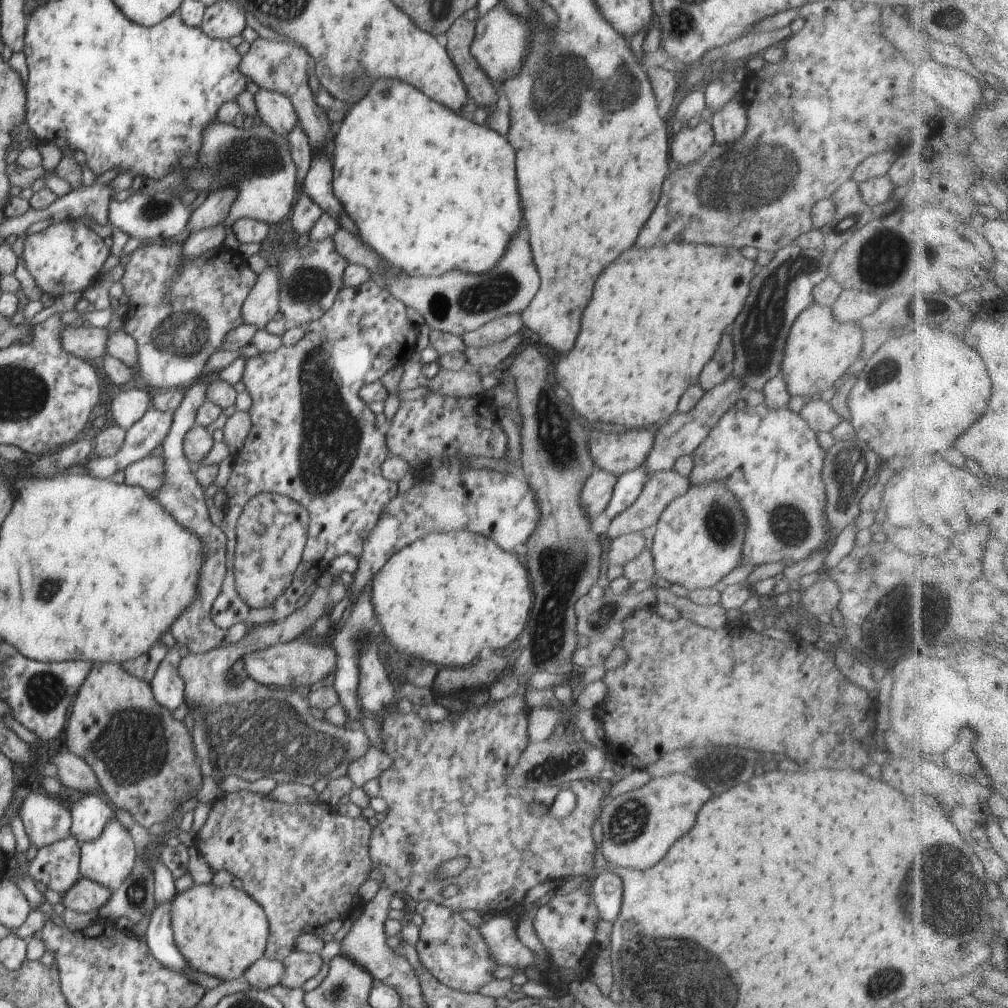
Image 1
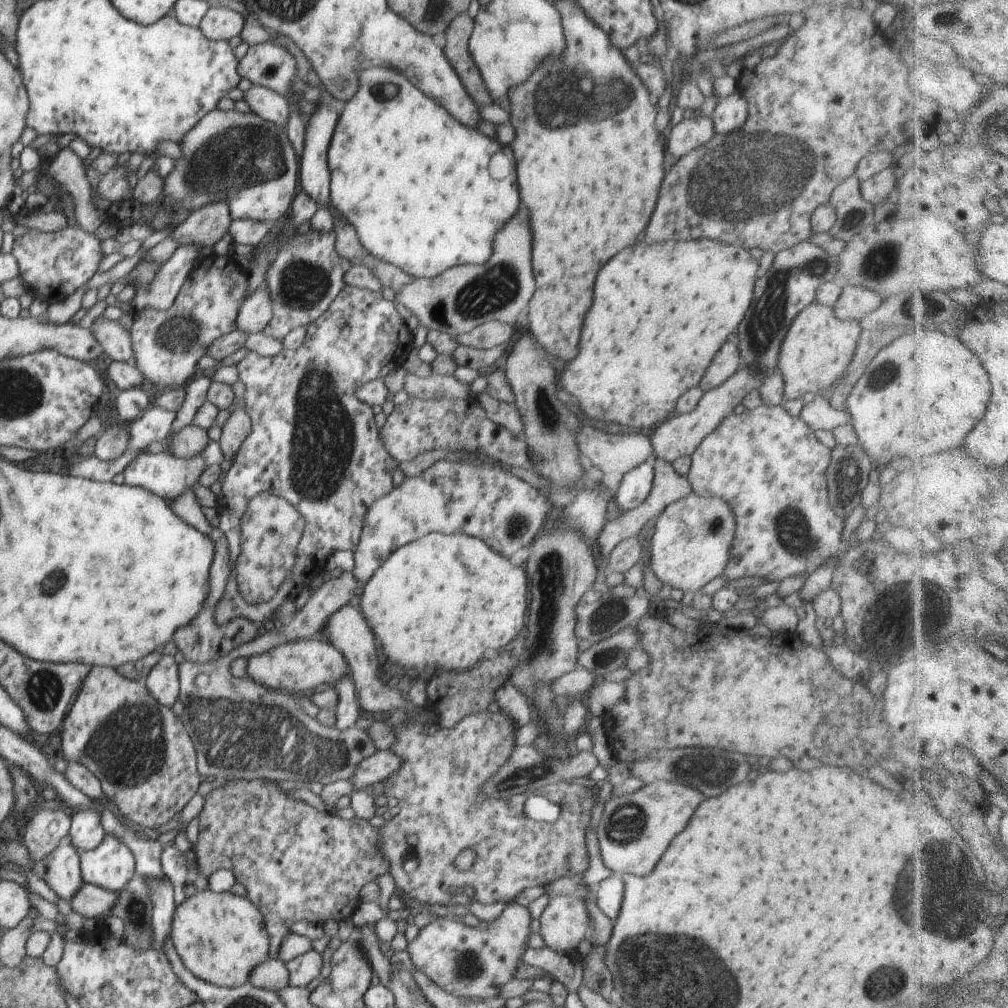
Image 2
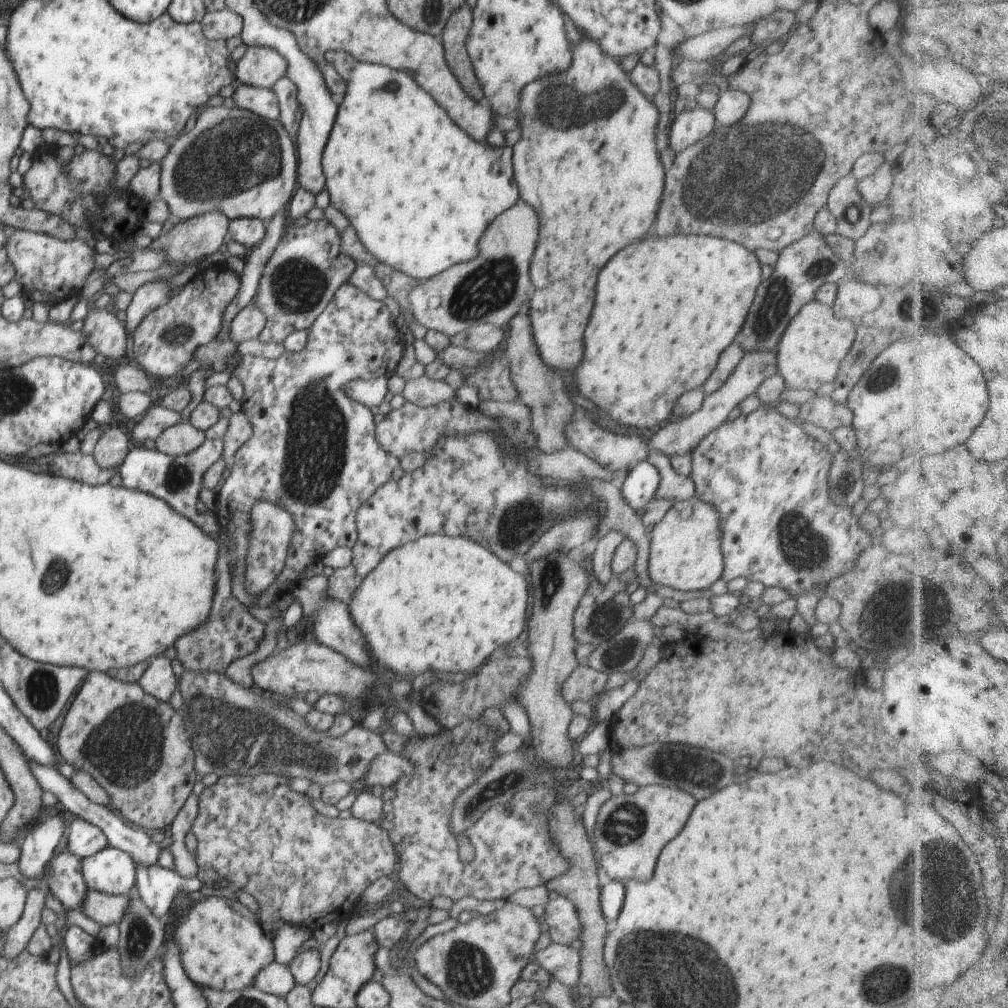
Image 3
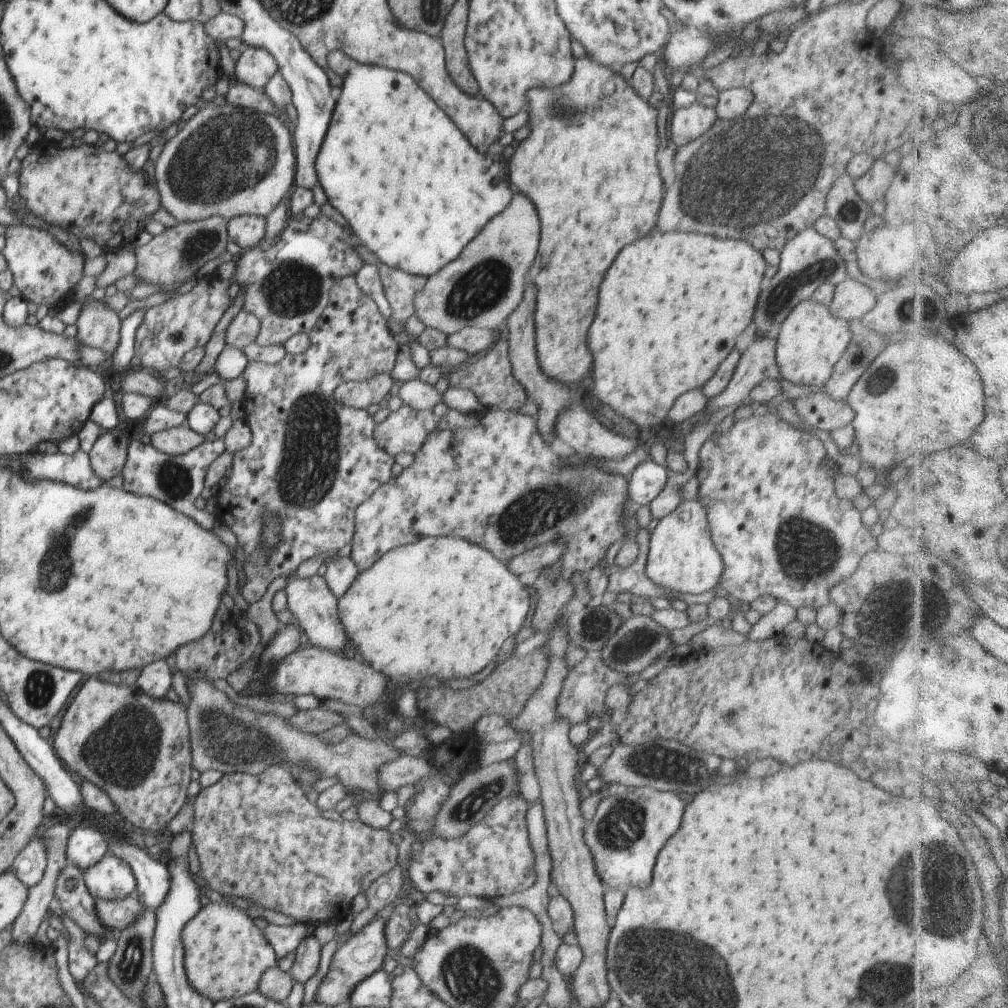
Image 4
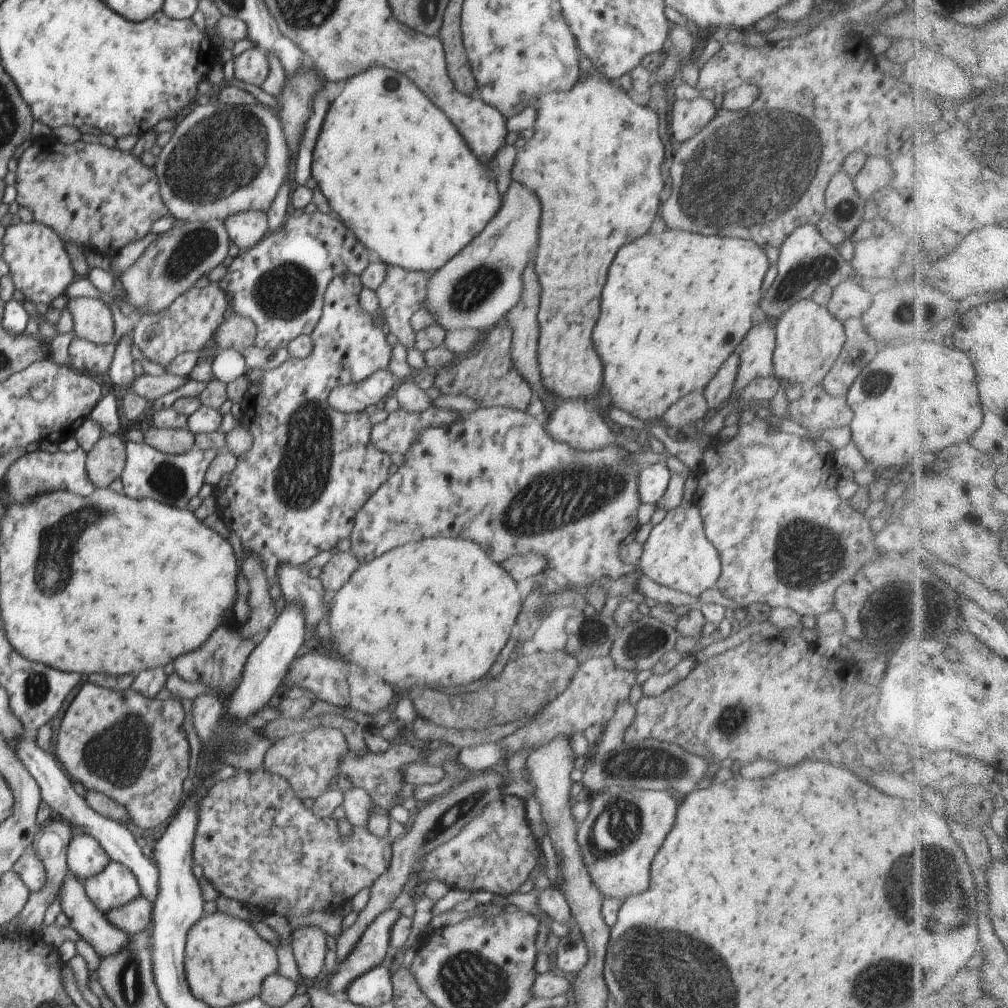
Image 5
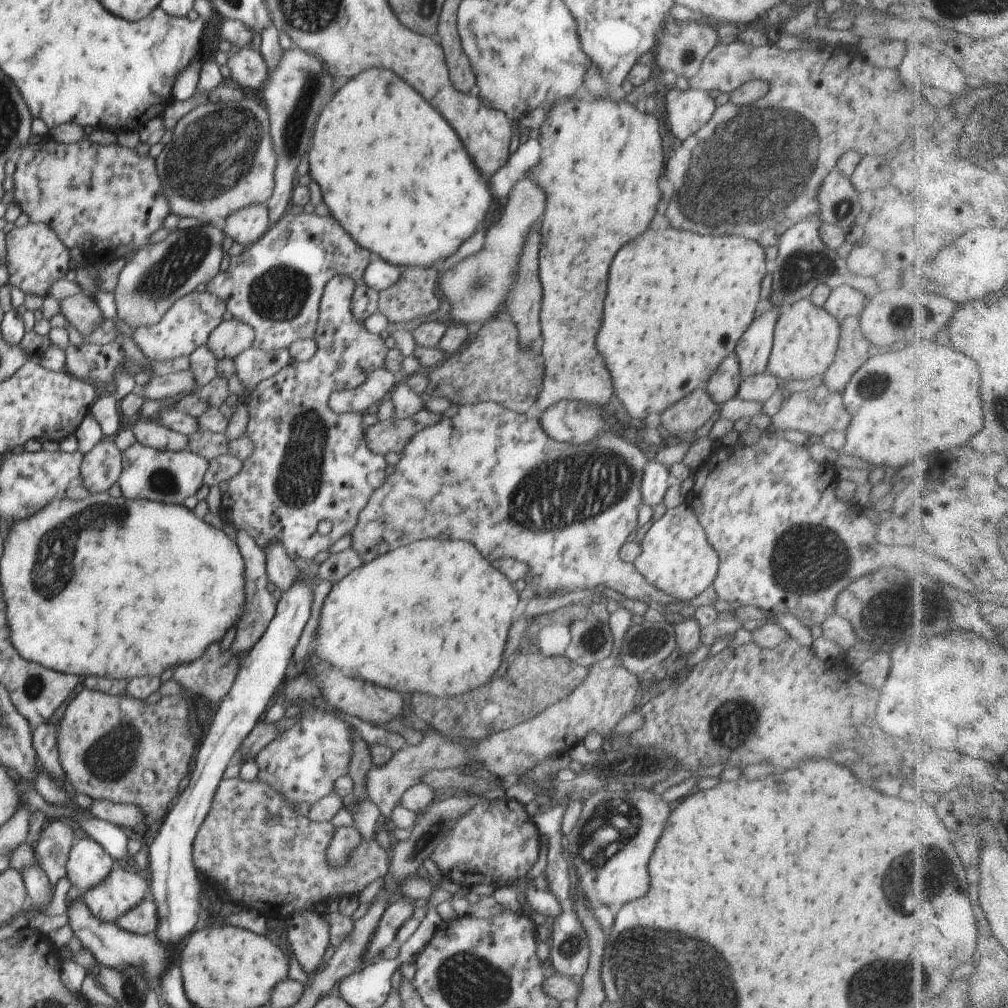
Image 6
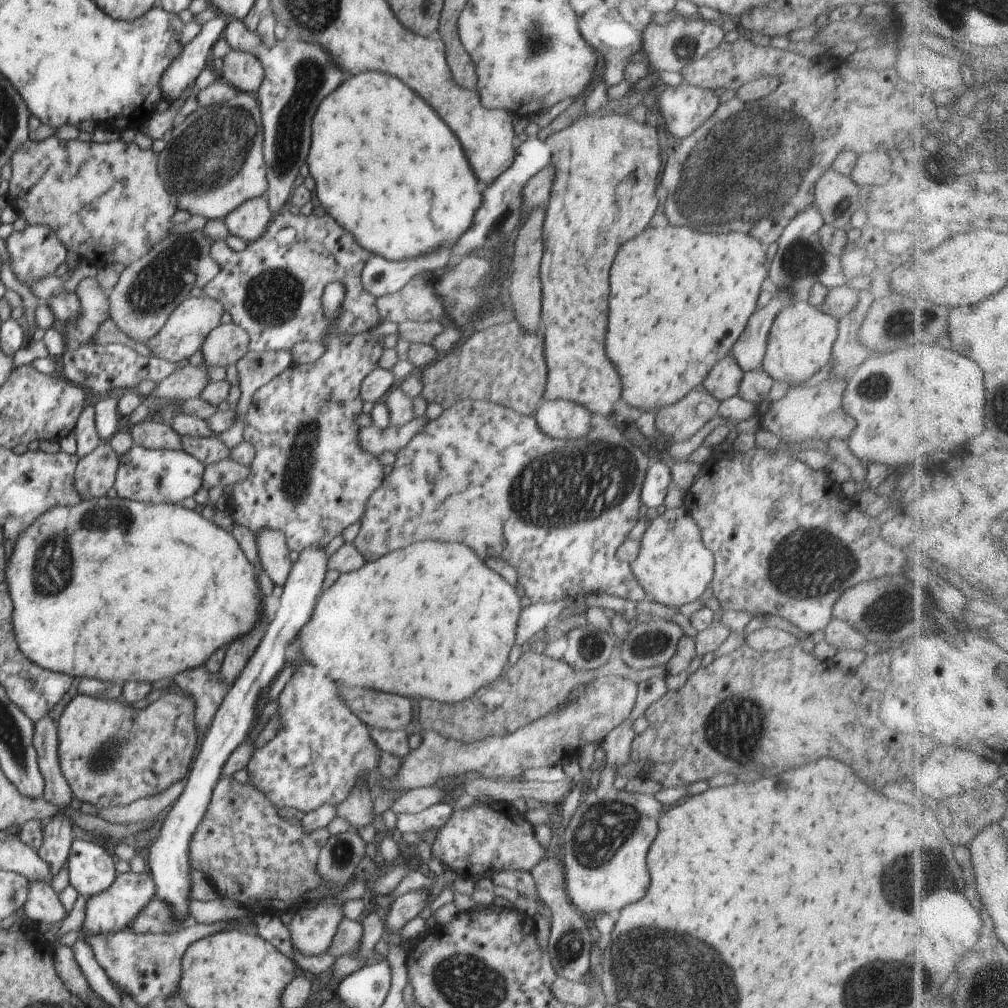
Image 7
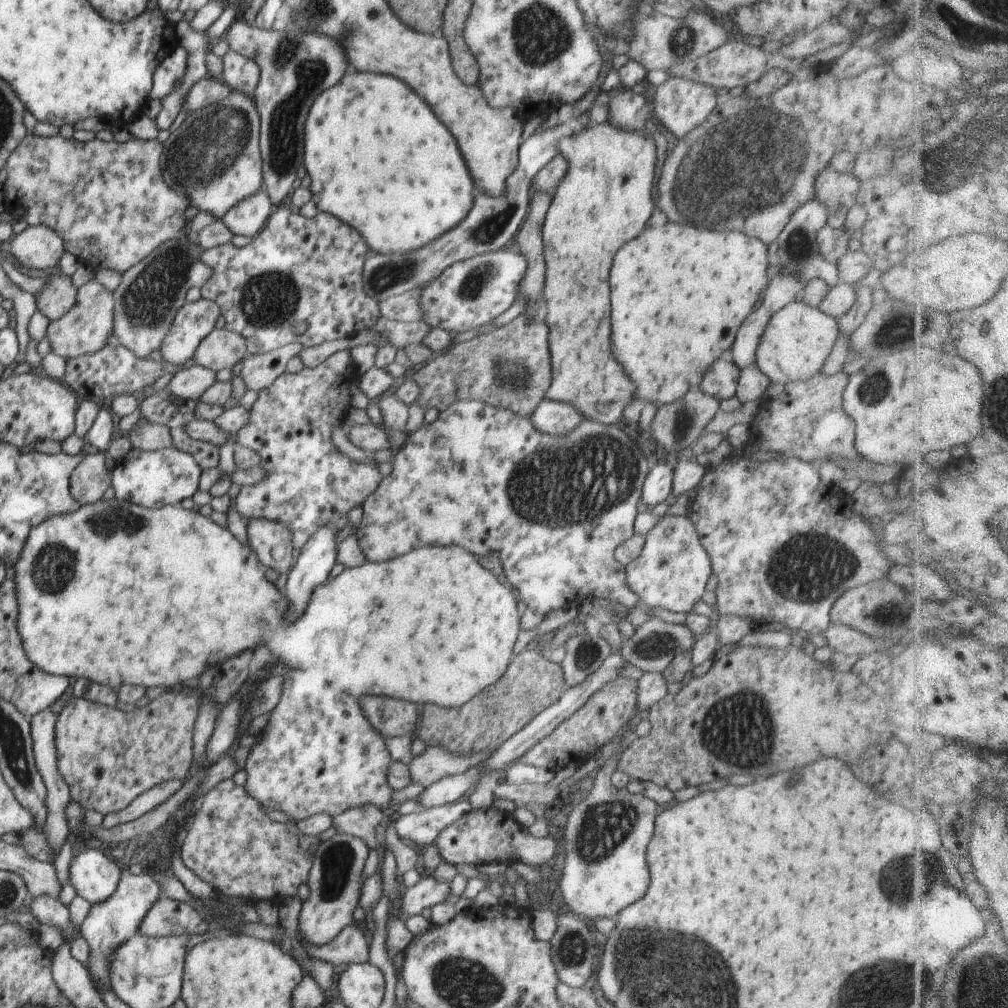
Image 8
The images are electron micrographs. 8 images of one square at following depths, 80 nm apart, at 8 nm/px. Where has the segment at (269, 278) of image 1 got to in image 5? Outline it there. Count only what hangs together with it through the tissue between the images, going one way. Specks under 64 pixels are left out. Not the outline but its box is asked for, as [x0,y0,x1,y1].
[213,314,257,353]

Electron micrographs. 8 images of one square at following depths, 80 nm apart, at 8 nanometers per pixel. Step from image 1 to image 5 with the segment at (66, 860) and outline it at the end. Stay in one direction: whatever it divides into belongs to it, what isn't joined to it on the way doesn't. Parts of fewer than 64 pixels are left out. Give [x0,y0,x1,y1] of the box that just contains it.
[60,870,131,960]

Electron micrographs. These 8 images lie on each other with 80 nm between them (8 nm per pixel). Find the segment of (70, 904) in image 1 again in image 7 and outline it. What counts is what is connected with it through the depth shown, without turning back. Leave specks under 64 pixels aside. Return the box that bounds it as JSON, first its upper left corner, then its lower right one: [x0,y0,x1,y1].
[129,896,180,934]

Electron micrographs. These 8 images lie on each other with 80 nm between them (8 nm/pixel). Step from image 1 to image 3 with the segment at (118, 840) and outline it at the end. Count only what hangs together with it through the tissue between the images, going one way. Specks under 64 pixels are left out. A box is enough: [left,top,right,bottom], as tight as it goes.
[82,847,135,895]

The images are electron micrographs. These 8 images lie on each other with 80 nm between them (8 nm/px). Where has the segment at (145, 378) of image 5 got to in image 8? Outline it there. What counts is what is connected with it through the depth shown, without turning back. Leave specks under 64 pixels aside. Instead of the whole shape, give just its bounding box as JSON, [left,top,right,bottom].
[168,364,216,402]

